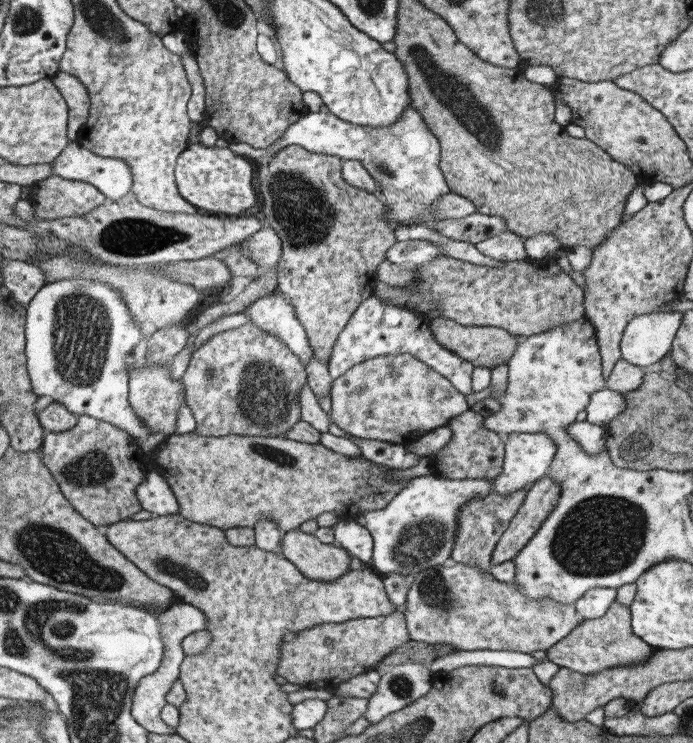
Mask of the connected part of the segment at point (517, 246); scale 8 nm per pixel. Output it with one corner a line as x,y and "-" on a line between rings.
507,230
474,244
475,248
493,260
514,261
526,256
524,239

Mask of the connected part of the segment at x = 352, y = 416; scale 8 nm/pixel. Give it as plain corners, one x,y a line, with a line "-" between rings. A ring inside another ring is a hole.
406,352
376,356
355,364
339,378
332,379
330,386
331,407
327,417
331,423
350,436
393,444
403,445
419,435
446,427
451,418
470,408
465,403
463,395
455,390
444,376
437,374
432,368

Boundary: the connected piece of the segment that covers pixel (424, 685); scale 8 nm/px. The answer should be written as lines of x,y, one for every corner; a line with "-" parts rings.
419,663
393,666
380,675
375,692
367,699
364,717
369,724
411,704
432,685
433,672

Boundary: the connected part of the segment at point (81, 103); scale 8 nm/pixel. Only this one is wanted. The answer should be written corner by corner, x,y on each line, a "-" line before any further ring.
59,70
51,79
66,102
68,108
66,135
69,141
73,141
88,117
89,99
86,90
75,77

